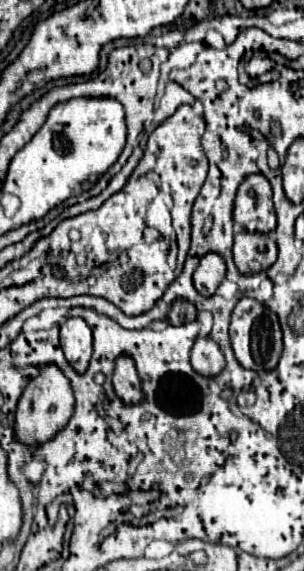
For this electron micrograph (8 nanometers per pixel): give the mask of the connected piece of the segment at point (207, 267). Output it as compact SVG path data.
M211 252L199 262L199 266L193 274L193 284L201 296L209 298L215 294L215 290L219 288L223 278L225 278L225 262L219 254Z

